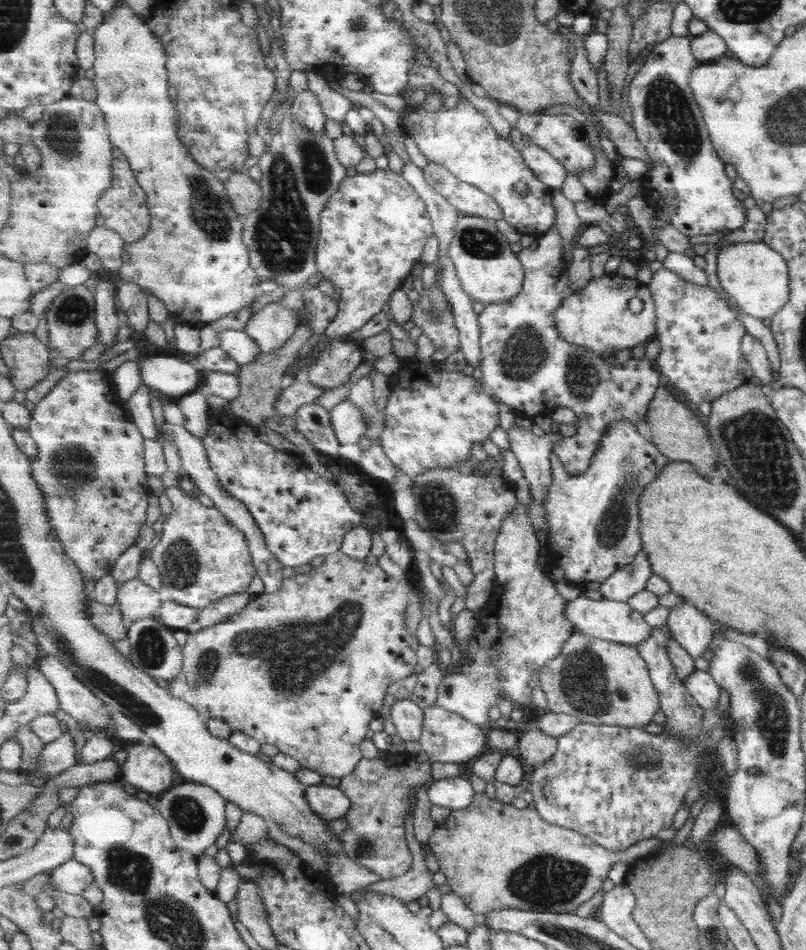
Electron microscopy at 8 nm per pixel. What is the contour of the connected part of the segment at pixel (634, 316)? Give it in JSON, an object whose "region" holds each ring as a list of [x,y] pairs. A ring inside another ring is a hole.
{"region":[[[617,272],[592,279],[583,290],[565,299],[556,312],[556,325],[561,337],[587,351],[611,358],[621,351],[634,350],[643,341],[655,339],[656,322],[656,304],[650,286],[637,279],[623,278]],[[635,296],[645,306],[640,313],[631,312],[629,308],[629,302]]]}

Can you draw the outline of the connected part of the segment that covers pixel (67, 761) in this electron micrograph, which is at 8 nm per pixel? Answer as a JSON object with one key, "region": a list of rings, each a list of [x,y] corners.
{"region":[[[64,733],[52,744],[46,744],[43,752],[41,752],[41,762],[39,762],[39,770],[31,773],[30,776],[35,778],[46,778],[45,782],[59,774],[63,774],[65,770],[77,765],[77,748],[75,748],[75,740],[71,734]]]}

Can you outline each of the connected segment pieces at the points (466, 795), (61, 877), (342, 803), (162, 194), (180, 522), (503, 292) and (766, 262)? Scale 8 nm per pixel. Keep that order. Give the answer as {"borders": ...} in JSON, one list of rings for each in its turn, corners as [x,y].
{"borders":[[[[461,776],[434,780],[428,788],[428,795],[433,804],[450,810],[467,808],[476,798],[471,782]]],[[[73,858],[52,872],[51,882],[55,890],[81,895],[90,884],[94,883],[94,874],[80,860]]],[[[309,785],[306,796],[311,808],[327,821],[344,818],[352,807],[352,800],[339,786]]],[[[119,1],[117,9],[119,10],[106,14],[107,20],[102,22],[95,30],[91,30],[94,35],[96,50],[93,81],[96,84],[98,95],[95,101],[103,111],[111,142],[115,147],[120,148],[123,154],[129,159],[131,168],[139,184],[147,193],[147,210],[149,210],[149,214],[151,214],[149,233],[145,234],[141,240],[131,245],[126,245],[125,249],[123,249],[123,267],[121,267],[119,275],[123,279],[123,282],[129,282],[129,284],[135,284],[135,286],[141,287],[142,291],[145,291],[147,296],[151,293],[157,296],[159,300],[162,300],[168,308],[171,318],[173,318],[177,324],[199,326],[201,323],[213,322],[249,307],[260,293],[258,288],[261,280],[257,277],[257,270],[253,269],[249,246],[245,244],[244,216],[241,216],[241,214],[235,210],[233,202],[229,199],[228,188],[225,186],[225,183],[215,177],[215,171],[203,168],[192,157],[189,145],[180,138],[178,109],[176,106],[173,106],[173,102],[171,102],[171,98],[169,98],[169,87],[171,84],[167,67],[168,56],[166,55],[164,44],[161,42],[161,39],[158,39],[158,36],[152,29],[149,28],[148,23],[144,21],[140,15],[135,14],[125,2]]],[[[179,487],[165,488],[163,492],[171,502],[172,510],[163,521],[162,537],[156,541],[154,548],[147,552],[147,556],[158,564],[165,597],[183,606],[201,610],[224,596],[247,592],[257,571],[245,533],[237,528],[237,525],[233,524],[220,509],[204,505],[197,498],[196,493],[183,492]]],[[[462,216],[451,248],[449,256],[453,259],[457,278],[465,292],[469,294],[473,301],[482,302],[485,306],[493,303],[504,303],[505,301],[515,299],[523,291],[525,284],[525,268],[521,263],[517,253],[511,250],[509,240],[497,230],[495,223],[489,219],[479,216]]],[[[758,242],[721,246],[716,255],[719,286],[749,316],[771,318],[788,301],[787,266],[780,254]]]]}

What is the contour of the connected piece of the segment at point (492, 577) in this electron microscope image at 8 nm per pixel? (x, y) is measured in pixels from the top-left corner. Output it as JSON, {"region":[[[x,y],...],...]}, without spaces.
{"region":[[[475,458],[456,464],[452,468],[431,469],[420,474],[413,480],[414,498],[417,501],[417,514],[413,521],[420,524],[423,530],[430,532],[447,549],[449,542],[458,542],[471,560],[471,569],[474,574],[473,582],[467,587],[465,606],[476,614],[489,606],[496,586],[496,538],[500,535],[503,522],[516,509],[519,504],[515,494],[515,483],[502,476],[497,480],[487,480],[487,475],[478,474],[473,471]]]}

